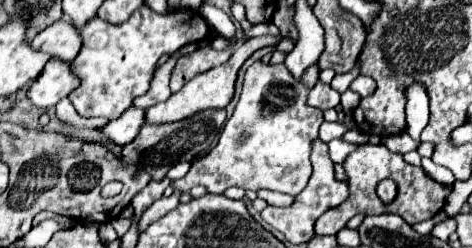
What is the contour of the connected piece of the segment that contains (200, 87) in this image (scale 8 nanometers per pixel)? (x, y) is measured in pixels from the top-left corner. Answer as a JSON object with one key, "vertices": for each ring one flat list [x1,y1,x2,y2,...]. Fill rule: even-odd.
{"vertices":[[267,34,267,36,249,38,247,42,243,42,243,44,235,50,235,54,233,54,225,64,221,64,221,66,217,66,217,68,211,68,211,70,203,72,203,74,197,74,197,76,191,78,189,84,185,84,179,92,171,94,169,100,151,106,151,108,147,110,147,122,149,122,149,124,165,124,165,122,175,122,175,120,189,118,189,116,193,116,195,112,201,112,201,110,207,110,207,108,225,108,225,106,231,102,231,98,233,98,235,78,237,78,237,72,239,72,239,68,243,66,243,62,245,62,253,52,257,52,257,50,261,50,261,48,267,48,267,46,275,48,281,40,283,40,281,36,269,36,269,34]]}

